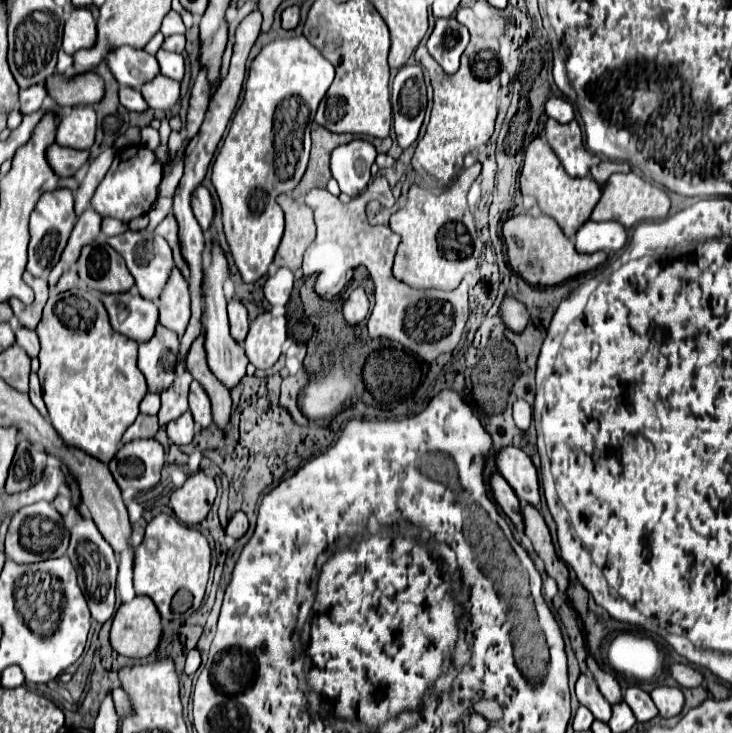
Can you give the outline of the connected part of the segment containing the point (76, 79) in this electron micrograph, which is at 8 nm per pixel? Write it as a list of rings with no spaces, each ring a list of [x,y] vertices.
[[[96,73],[52,75],[46,79],[46,91],[60,107],[90,105],[104,95],[104,83]]]

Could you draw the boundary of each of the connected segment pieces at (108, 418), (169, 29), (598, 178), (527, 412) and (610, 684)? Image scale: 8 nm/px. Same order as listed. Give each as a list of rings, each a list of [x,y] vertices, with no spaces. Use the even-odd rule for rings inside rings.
[[[66,291],[60,295],[52,295],[44,307],[42,321],[38,323],[36,331],[40,337],[38,377],[42,383],[44,403],[48,407],[52,427],[68,447],[76,447],[100,459],[102,463],[110,463],[110,459],[116,455],[124,431],[138,417],[140,401],[148,393],[146,379],[136,367],[138,343],[112,331],[104,305],[88,291]]]
[[[170,11],[170,13],[164,17],[164,21],[162,21],[162,29],[160,29],[160,31],[162,31],[166,37],[168,37],[168,35],[174,35],[174,33],[184,33],[186,27],[184,27],[184,23],[182,23],[180,13]]]
[[[602,161],[600,165],[592,167],[590,169],[590,175],[596,183],[604,185],[606,179],[612,175],[612,173],[628,173],[630,171],[630,165],[628,163],[616,163],[616,161]]]
[[[524,399],[514,401],[514,421],[522,431],[528,431],[532,423],[532,407]]]
[[[588,657],[588,669],[592,671],[592,675],[594,675],[596,683],[598,683],[598,689],[600,689],[600,693],[604,695],[604,699],[606,699],[610,705],[620,703],[620,701],[622,701],[620,683],[618,683],[610,673],[606,673],[606,671],[596,663],[594,657]]]

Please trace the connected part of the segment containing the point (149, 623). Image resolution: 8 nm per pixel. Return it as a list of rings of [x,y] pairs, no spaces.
[[[148,597],[124,603],[112,623],[110,643],[124,657],[148,657],[160,643],[162,623],[156,605]]]

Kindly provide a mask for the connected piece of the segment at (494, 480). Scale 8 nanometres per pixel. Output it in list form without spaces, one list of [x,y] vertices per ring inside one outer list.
[[[500,473],[490,475],[490,487],[492,487],[494,501],[502,507],[502,511],[510,517],[514,527],[522,533],[524,525],[520,523],[520,501],[516,499],[516,493],[512,491],[512,487],[504,481],[504,477]]]

